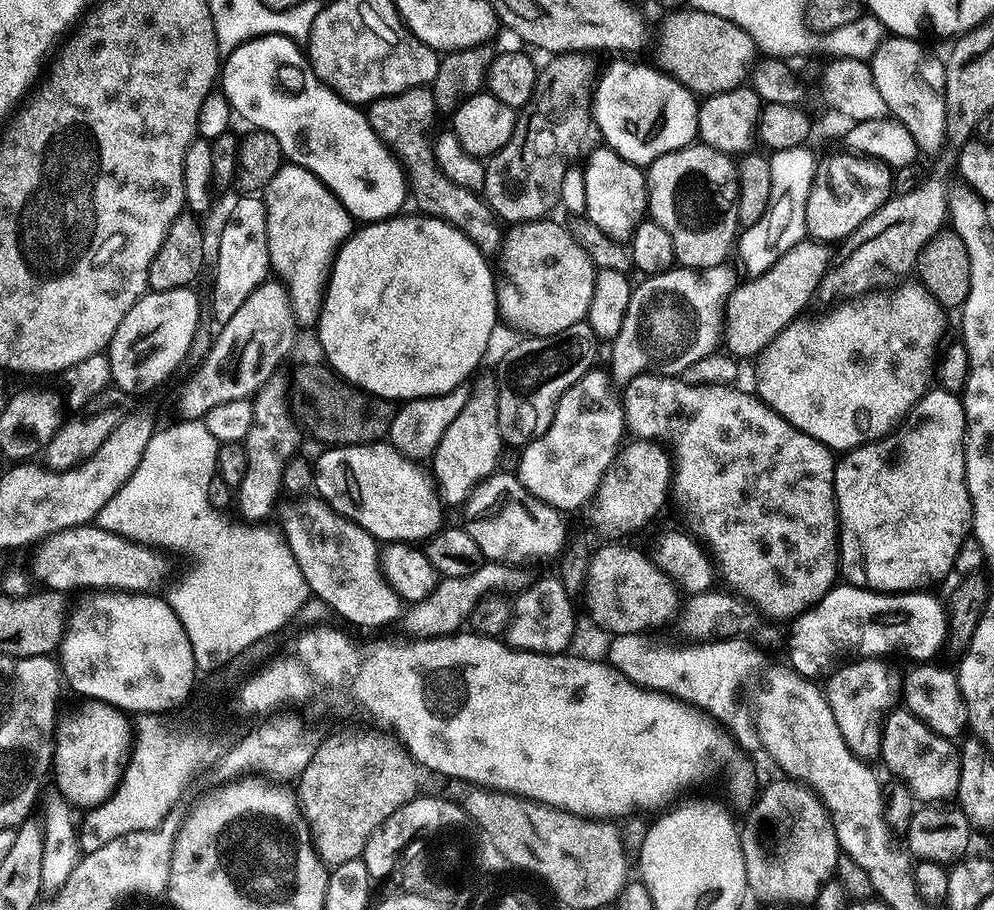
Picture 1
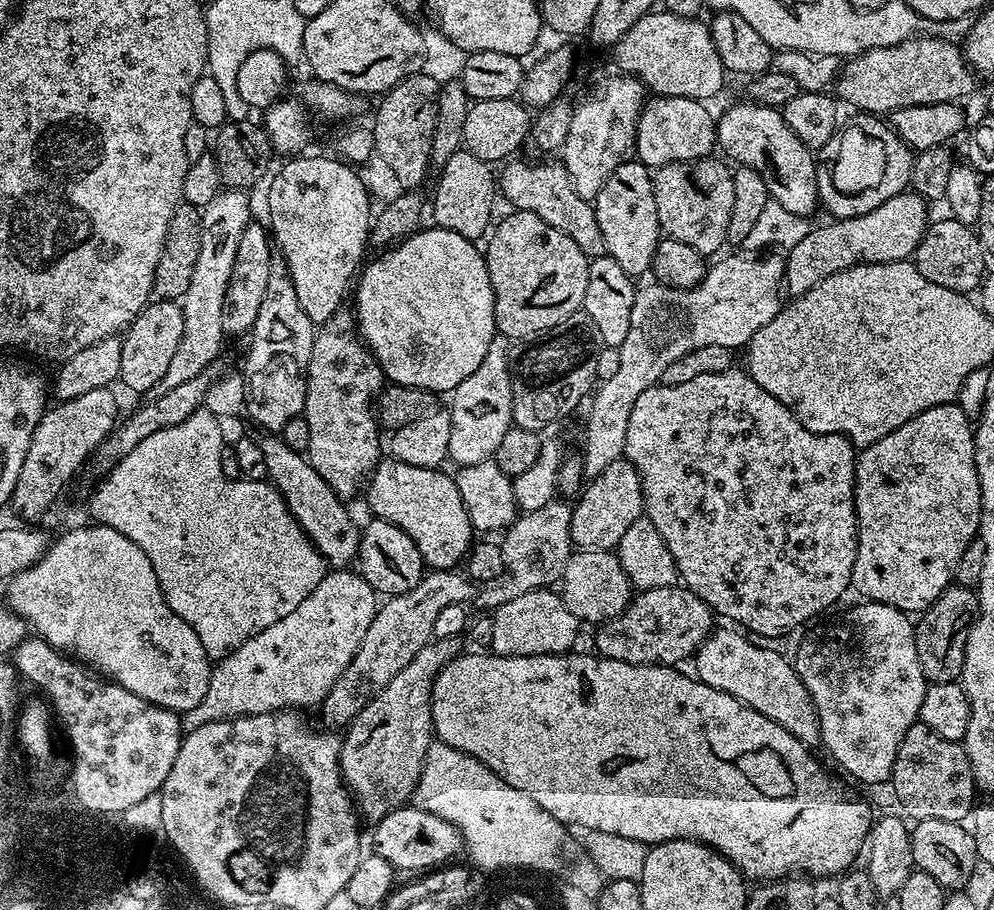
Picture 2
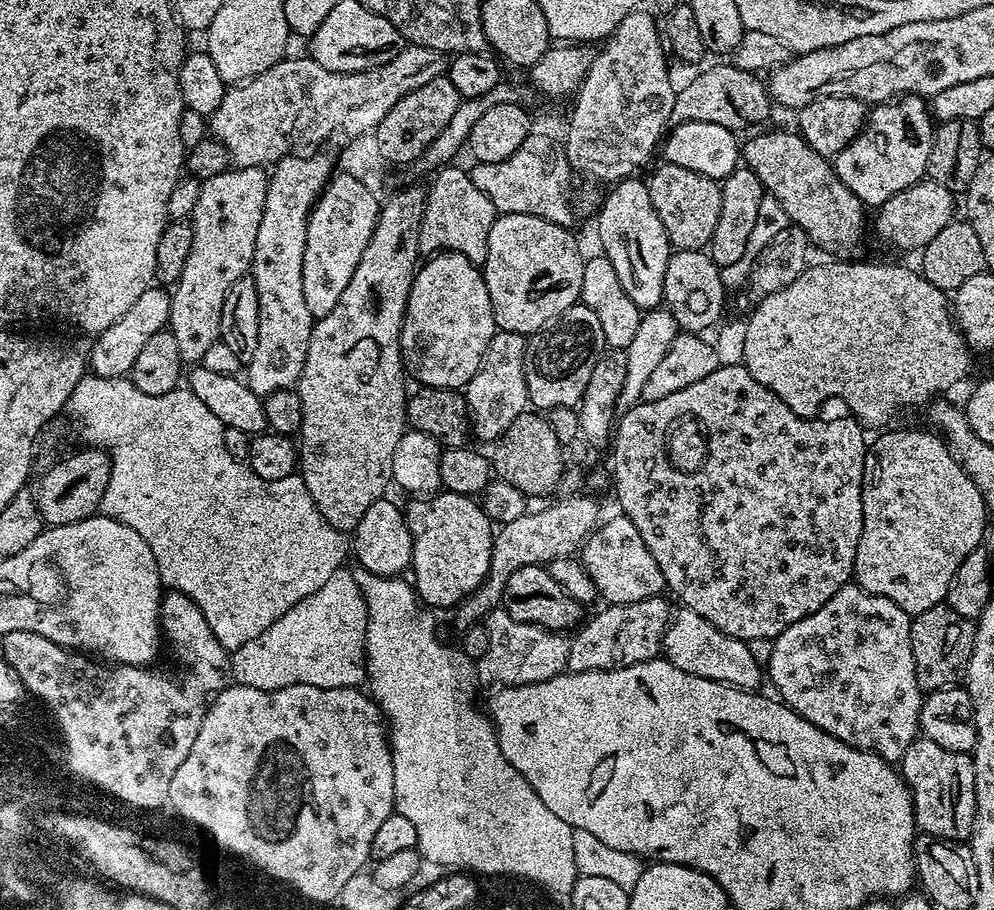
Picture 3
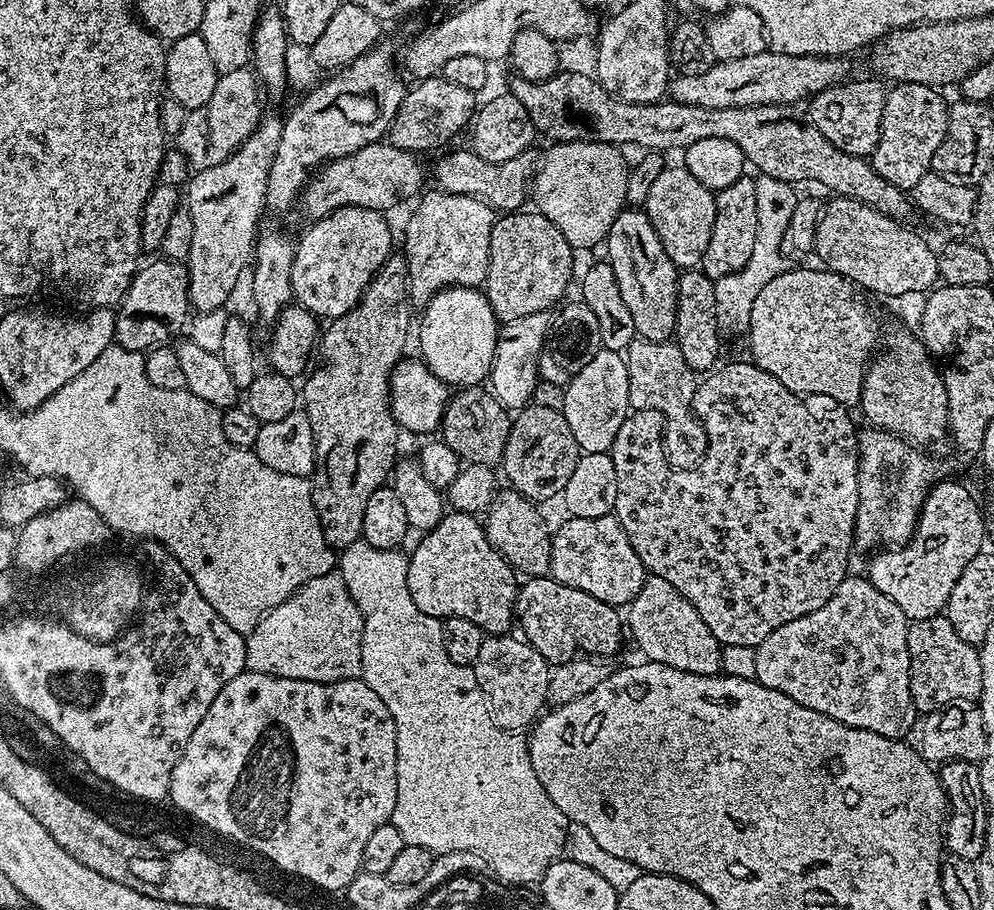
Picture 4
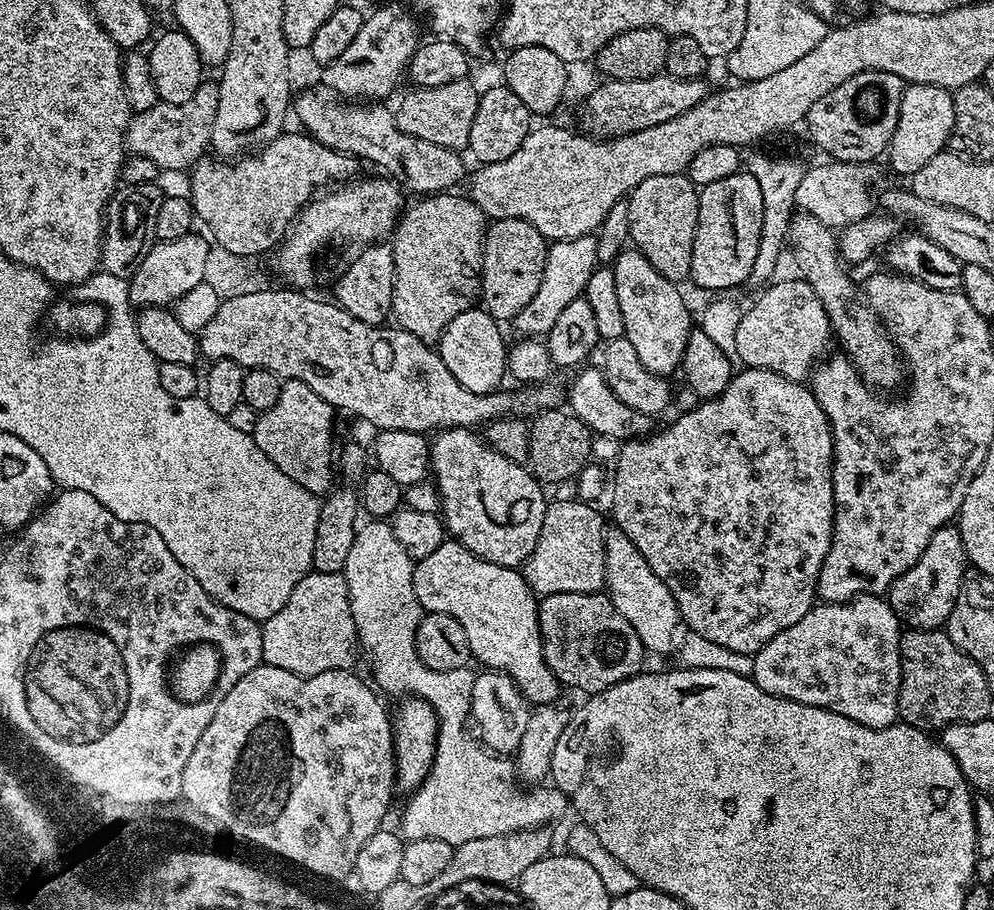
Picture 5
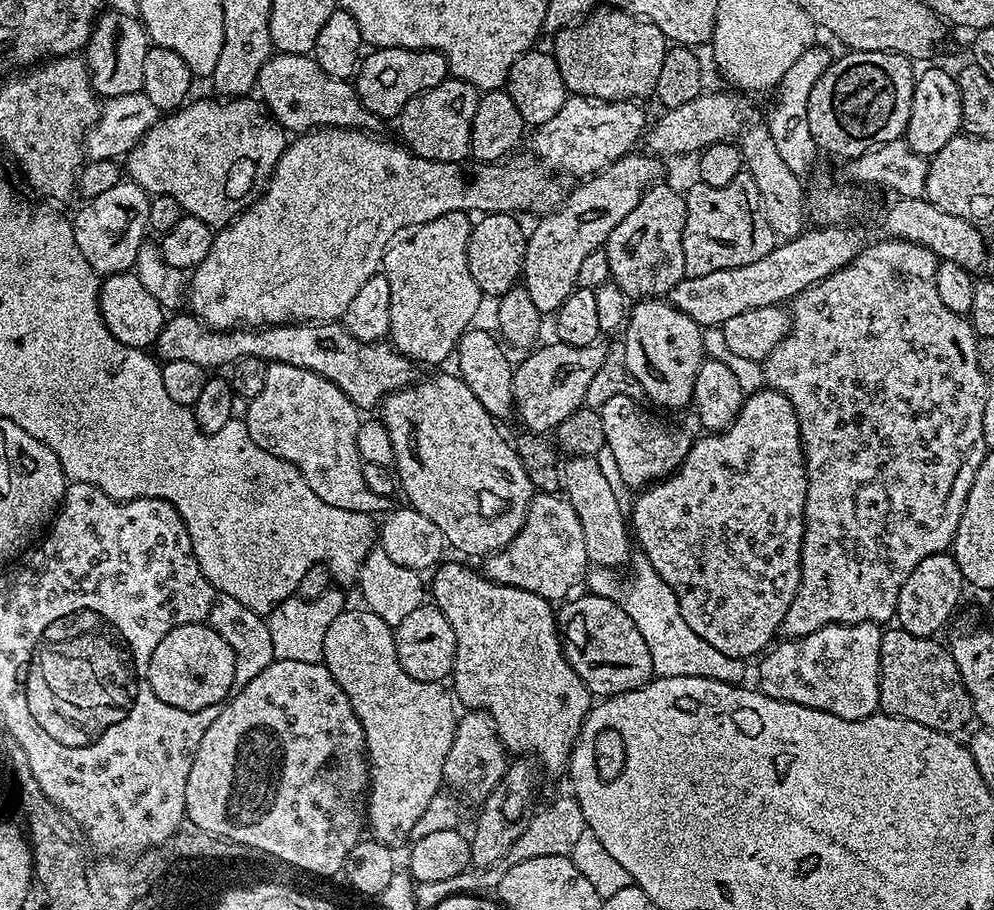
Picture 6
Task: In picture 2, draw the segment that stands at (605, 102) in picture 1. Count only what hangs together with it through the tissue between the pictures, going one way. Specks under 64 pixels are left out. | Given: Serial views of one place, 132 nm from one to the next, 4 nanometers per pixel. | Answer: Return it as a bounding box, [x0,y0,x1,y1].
[635,96,717,170]

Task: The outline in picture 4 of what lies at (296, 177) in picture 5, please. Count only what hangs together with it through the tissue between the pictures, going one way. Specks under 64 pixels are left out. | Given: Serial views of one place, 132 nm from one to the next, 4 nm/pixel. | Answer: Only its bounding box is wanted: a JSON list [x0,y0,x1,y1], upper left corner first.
[298,142,425,222]

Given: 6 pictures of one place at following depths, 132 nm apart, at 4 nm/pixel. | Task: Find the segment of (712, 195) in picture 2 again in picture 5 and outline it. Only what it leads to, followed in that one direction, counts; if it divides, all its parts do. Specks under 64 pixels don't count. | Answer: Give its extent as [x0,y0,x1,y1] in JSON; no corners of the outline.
[627,174,698,281]

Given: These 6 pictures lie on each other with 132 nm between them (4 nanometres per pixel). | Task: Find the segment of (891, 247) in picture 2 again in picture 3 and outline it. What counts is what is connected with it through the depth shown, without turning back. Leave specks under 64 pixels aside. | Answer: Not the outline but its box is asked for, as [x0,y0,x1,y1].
[876,178,958,252]

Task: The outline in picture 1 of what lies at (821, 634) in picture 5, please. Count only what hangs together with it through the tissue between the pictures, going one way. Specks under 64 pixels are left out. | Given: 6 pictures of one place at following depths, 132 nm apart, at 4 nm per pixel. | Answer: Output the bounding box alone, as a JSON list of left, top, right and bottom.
[826,658,902,762]

